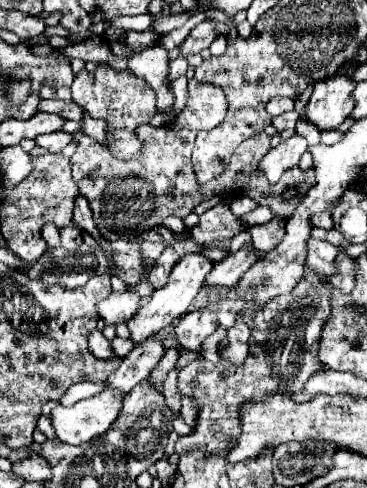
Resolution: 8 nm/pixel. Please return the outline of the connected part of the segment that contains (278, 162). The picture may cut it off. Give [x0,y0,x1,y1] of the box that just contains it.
[260,135,308,181]

